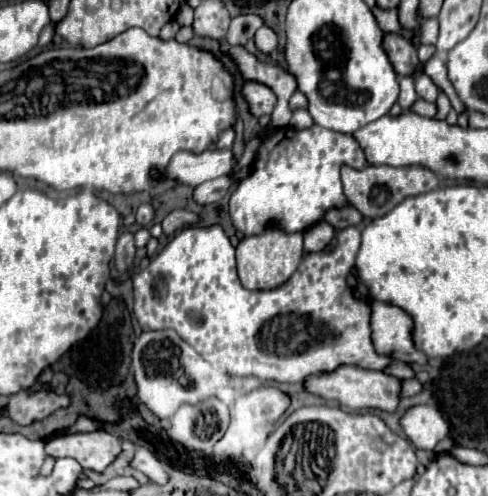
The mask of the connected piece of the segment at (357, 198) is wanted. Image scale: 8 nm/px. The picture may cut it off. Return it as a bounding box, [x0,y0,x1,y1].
[341,164,439,218]

